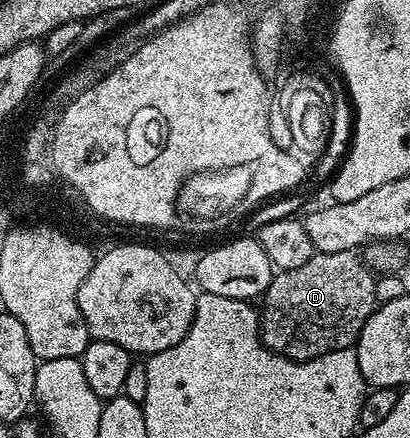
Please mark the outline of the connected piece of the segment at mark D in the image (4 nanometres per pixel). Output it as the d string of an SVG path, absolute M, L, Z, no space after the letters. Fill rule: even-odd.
M320 251L305 265L300 265L300 269L278 271L260 299L260 330L263 343L277 355L282 355L285 359L295 359L298 363L324 357L324 353L351 350L357 344L360 329L364 329L364 321L368 321L380 299L374 279L375 272L366 266L365 258L358 251Z

